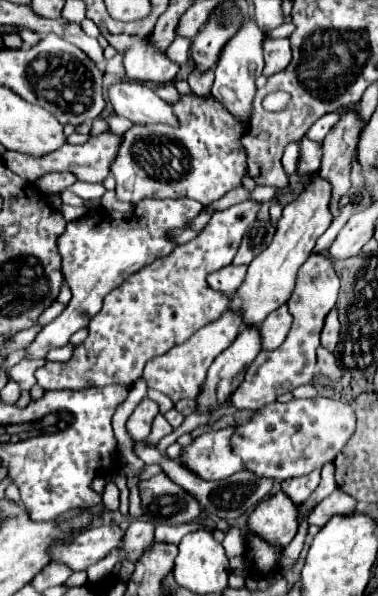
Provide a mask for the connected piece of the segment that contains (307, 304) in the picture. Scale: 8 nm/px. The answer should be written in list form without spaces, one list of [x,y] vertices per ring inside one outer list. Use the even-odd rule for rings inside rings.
[[[310,256],[296,274],[296,288],[290,296],[288,310],[294,316],[294,324],[284,340],[284,344],[272,352],[262,350],[262,354],[256,356],[256,360],[246,370],[244,382],[238,386],[238,390],[232,394],[232,404],[240,410],[258,410],[270,402],[274,402],[280,394],[292,392],[296,386],[308,384],[314,378],[314,366],[316,366],[316,348],[320,346],[320,332],[324,326],[326,314],[334,308],[338,298],[340,278],[336,274],[334,264],[322,256]]]

